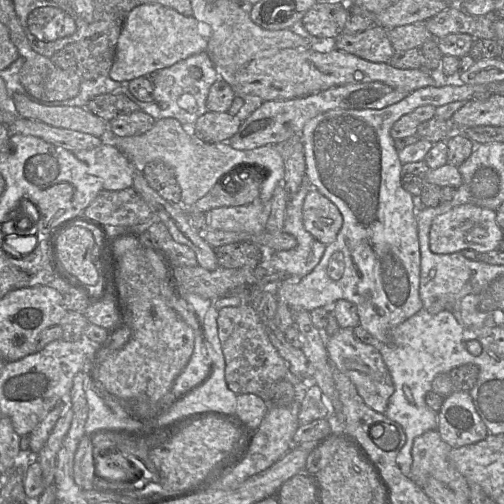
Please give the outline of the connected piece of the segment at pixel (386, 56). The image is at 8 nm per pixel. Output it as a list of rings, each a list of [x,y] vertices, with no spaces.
[[[378,24],[356,34],[341,33],[336,48],[374,63],[389,63],[394,50],[388,31]]]

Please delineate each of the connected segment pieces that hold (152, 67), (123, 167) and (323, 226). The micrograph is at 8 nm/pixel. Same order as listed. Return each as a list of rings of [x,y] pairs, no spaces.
[[[141,4],[130,11],[124,22],[109,76],[118,82],[150,76],[189,56],[205,52],[210,34],[210,27],[193,16],[184,16],[160,4]]]
[[[103,143],[90,150],[73,152],[95,176],[102,179],[107,190],[123,190],[133,187],[134,166],[115,146]]]
[[[311,188],[303,204],[303,224],[314,238],[329,245],[337,238],[343,217],[333,202]]]

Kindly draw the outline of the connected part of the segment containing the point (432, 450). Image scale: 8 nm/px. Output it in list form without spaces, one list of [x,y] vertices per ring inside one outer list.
[[[437,429],[416,437],[409,477],[420,487],[425,485],[428,478],[435,478],[451,489],[458,499],[469,501],[469,484],[453,464],[451,450],[452,447],[441,438]]]

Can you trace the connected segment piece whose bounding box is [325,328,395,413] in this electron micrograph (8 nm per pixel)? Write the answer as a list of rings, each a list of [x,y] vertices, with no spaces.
[[[340,328],[336,334],[326,338],[325,347],[331,364],[352,381],[365,404],[377,412],[384,413],[395,389],[379,350],[359,341],[353,333],[353,328]]]

